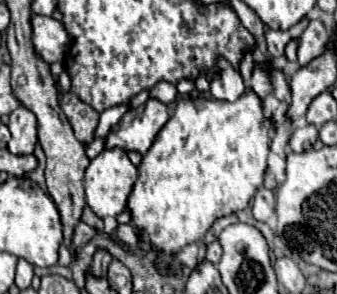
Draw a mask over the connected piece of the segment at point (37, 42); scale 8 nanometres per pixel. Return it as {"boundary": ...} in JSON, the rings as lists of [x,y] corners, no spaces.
{"boundary":[[[34,16],[32,30],[34,30],[32,40],[36,52],[50,64],[64,62],[72,46],[72,38],[66,26],[62,26],[62,22],[54,20],[52,16]]]}

